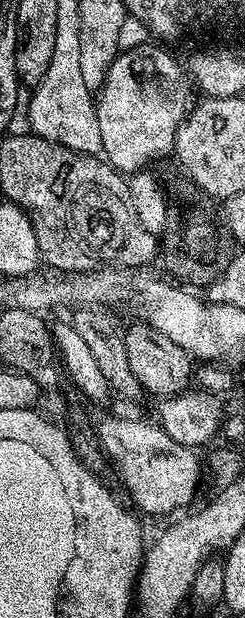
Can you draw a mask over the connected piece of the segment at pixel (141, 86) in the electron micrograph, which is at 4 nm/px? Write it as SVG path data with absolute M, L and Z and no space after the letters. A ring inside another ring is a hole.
M134 46L131 50L123 49L118 53L116 60L112 60L112 68L102 89L96 94L101 153L106 161L120 172L137 172L150 163L161 163L169 159L174 152L176 132L188 113L188 105L182 97L190 88L192 90L192 82L184 73L183 67L178 67L173 56L158 46Z

